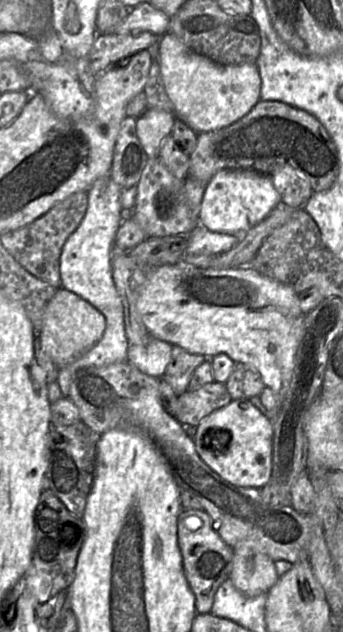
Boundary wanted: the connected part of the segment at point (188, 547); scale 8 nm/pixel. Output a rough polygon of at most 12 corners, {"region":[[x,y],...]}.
{"region":[[182,509],[177,540],[197,614],[229,579],[233,548],[203,510]]}

